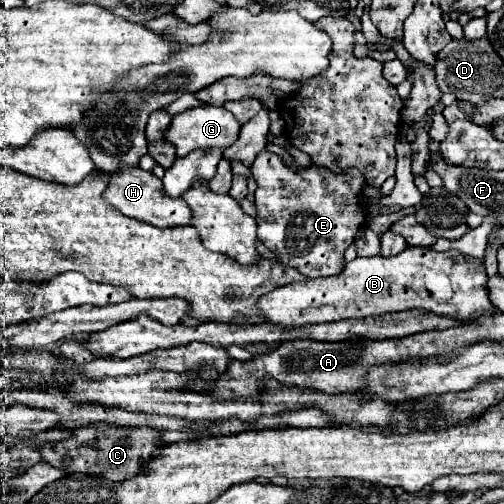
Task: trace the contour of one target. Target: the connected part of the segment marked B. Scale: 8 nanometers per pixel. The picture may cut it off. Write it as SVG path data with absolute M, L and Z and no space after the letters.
M408 246L392 258L356 258L346 268L328 278L294 282L280 286L256 302L256 310L264 316L266 324L274 326L308 326L344 318L364 318L372 314L400 312L422 308L438 316L450 316L462 324L470 324L472 314L494 312L488 298L488 276L484 270L472 270L474 258L466 258L456 250L434 252L430 248Z

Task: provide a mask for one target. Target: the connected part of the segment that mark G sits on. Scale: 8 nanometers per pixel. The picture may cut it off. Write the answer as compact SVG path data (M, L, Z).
M198 106L198 108L190 108L190 110L172 118L166 140L176 146L178 156L186 156L192 150L220 150L220 152L226 152L238 140L240 128L242 128L242 124L226 108Z

